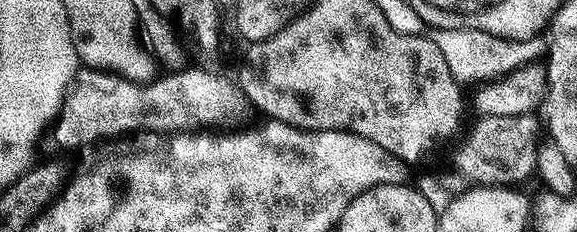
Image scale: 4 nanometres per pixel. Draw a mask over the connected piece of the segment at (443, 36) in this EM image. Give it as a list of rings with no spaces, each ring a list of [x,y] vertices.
[[[437,28],[431,32],[435,46],[439,46],[447,66],[451,70],[454,80],[477,80],[485,82],[510,70],[518,69],[524,60],[533,60],[537,55],[544,53],[547,48],[546,41],[540,35],[535,35],[530,40],[504,40],[498,36],[487,34],[478,28]]]

